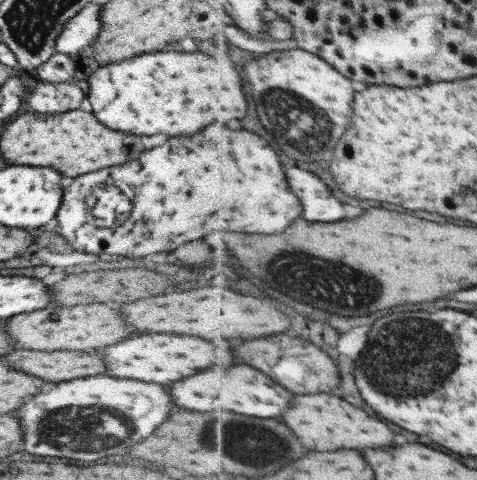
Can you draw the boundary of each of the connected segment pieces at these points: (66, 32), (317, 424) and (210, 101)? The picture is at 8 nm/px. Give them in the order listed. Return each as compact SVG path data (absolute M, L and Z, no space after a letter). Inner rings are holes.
M87 3L73 18L69 18L55 38L53 49L78 61L86 52L85 47L93 43L99 33L99 7L101 4Z
M327 394L295 396L287 412L283 414L283 422L295 432L295 436L301 440L305 448L319 452L339 450L339 448L387 446L391 444L393 438L393 432L385 422L369 416L365 410L359 410L341 398L329 398Z
M193 43L189 44L191 54L139 54L129 60L97 68L87 80L87 100L91 104L91 112L103 126L137 136L193 134L211 122L245 118L247 100L243 92L243 80L231 60L227 60L227 56L211 58L199 54L201 50L209 52L217 48L238 54L233 43L212 46Z

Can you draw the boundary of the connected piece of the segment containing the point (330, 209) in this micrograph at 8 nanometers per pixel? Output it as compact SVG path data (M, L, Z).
M287 168L289 188L303 204L303 218L311 222L337 222L345 218L345 206L331 194L327 184L301 168Z

